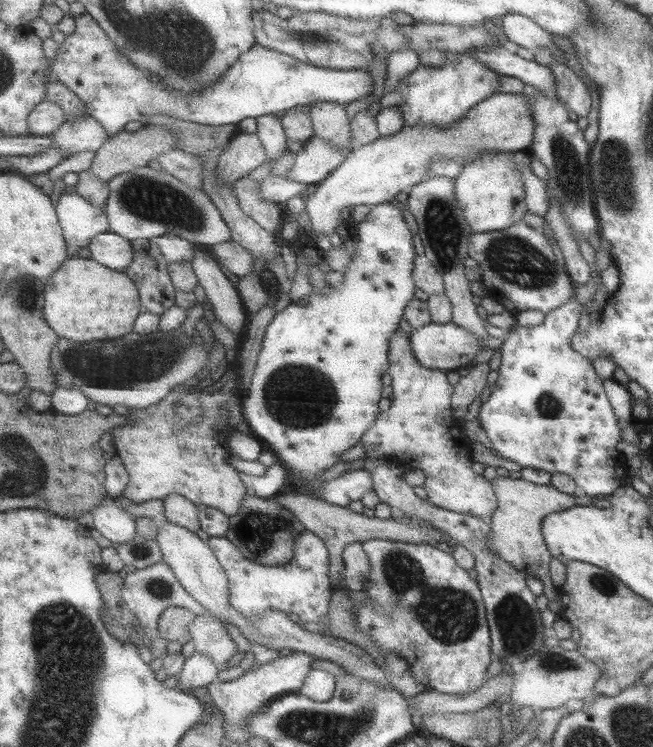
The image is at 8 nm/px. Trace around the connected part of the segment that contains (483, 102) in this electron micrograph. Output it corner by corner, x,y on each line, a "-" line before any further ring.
493,93
487,98
481,99
462,117
446,127
429,123
426,125
421,123
413,126
403,125
397,132
389,136
378,137
369,144
357,146
343,164
339,166
339,169
335,170
335,173
331,174
305,198
305,210
311,221
311,233
307,235
311,236
313,242
317,242
321,235
328,237
333,233
337,233
337,226
344,223
341,212
345,208
353,209
358,205
372,207
389,203
389,200
397,194
408,191
421,182
425,175
429,175
429,164
433,163
435,159
459,159
467,157
467,155
473,155
473,153
493,153
493,151
503,151
503,153
526,152
531,146
532,134
533,121
530,104
528,104
524,93

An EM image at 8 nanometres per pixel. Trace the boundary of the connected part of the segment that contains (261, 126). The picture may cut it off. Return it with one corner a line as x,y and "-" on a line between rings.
276,114
261,115
256,118
257,130
262,144
265,146
268,158
271,160
282,159
282,154
287,149
287,139
283,123

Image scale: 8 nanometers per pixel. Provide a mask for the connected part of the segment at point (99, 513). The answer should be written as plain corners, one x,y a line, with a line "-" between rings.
114,498
93,510
94,528
113,544
131,542
138,535
137,518
121,508

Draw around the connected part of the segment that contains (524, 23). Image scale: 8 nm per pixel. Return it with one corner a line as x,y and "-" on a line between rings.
517,13
503,14
500,17
500,27
508,38
510,46
523,47
532,53
544,46
553,54
553,61
564,64
563,51
557,50
550,33
537,26
529,17

